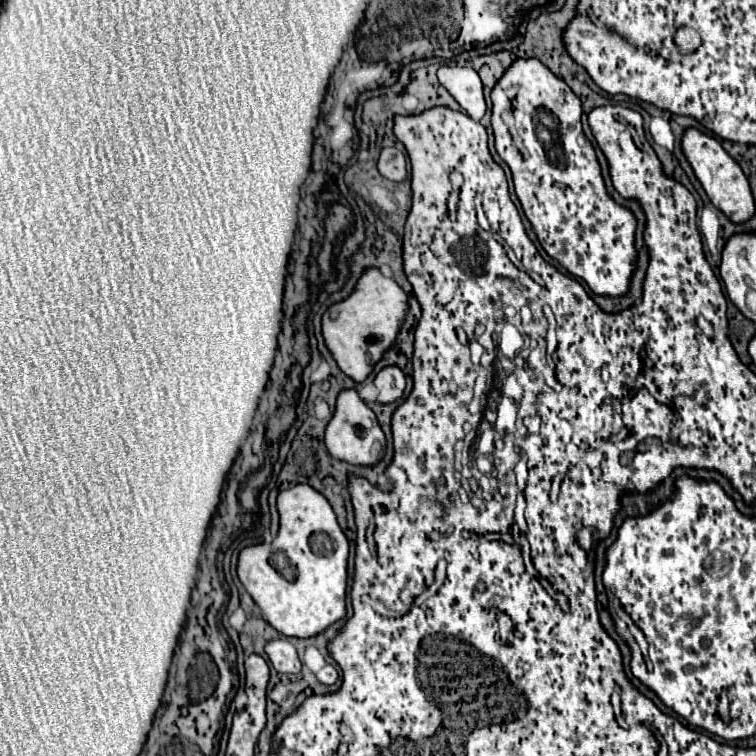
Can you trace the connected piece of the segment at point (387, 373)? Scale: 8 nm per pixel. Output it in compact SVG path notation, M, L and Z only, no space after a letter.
M386 366L382 368L376 378L374 378L374 386L378 388L378 402L386 404L386 402L394 402L396 398L402 396L404 388L406 388L406 378L404 372L398 366Z

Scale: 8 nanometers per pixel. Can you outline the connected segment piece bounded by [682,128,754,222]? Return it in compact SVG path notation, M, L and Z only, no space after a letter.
M686 128L682 134L682 152L692 166L698 182L702 184L704 192L708 194L710 202L722 210L732 222L744 222L754 214L754 198L750 192L748 178L744 176L738 162L720 146L720 142L698 128Z

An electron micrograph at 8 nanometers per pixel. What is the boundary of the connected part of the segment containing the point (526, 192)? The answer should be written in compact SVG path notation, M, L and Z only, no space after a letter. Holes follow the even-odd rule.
M516 58L502 74L502 78L496 82L496 86L492 88L492 130L494 130L494 140L496 140L496 152L498 156L510 166L510 172L512 172L512 180L514 180L514 190L516 190L516 196L522 204L522 210L526 214L526 218L530 220L532 224L532 230L536 232L538 236L538 242L542 244L542 248L548 252L550 258L554 258L556 262L560 262L570 274L582 278L588 282L590 290L596 292L596 294L602 294L602 296L622 296L626 294L628 290L628 284L630 284L630 276L632 276L632 270L634 270L634 260L636 260L636 250L634 250L634 230L636 230L636 220L632 216L630 210L618 206L608 194L606 194L606 188L604 188L604 180L602 180L602 174L600 174L600 166L598 166L598 160L596 160L596 152L592 148L592 144L588 142L588 138L584 136L582 132L582 122L580 122L580 116L582 116L582 104L578 100L578 96L566 86L566 82L562 82L560 78L556 78L538 58ZM506 108L512 110L512 118L504 120L504 112Z

